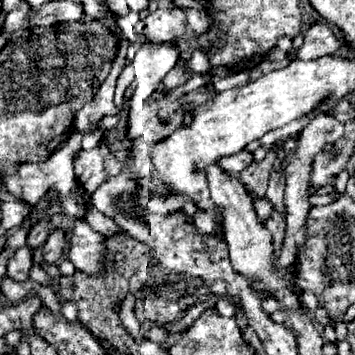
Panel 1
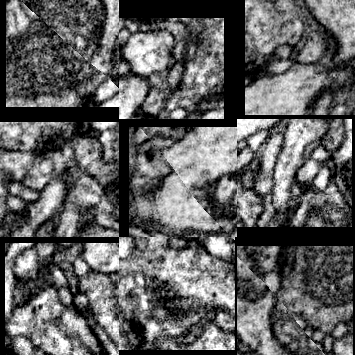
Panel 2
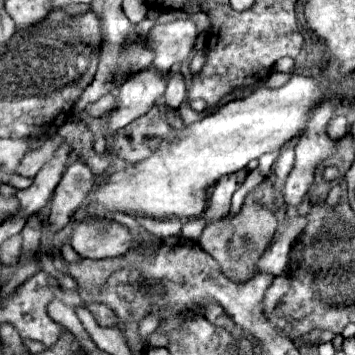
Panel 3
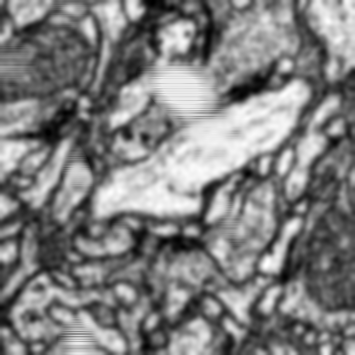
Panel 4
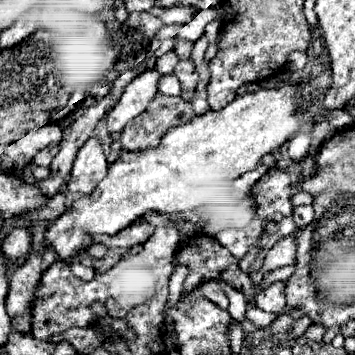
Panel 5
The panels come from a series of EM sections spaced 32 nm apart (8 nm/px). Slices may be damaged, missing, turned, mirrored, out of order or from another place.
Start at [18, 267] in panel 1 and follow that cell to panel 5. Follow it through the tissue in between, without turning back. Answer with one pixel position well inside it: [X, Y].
[18, 243]

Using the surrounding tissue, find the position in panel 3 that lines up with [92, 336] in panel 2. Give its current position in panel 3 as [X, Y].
[79, 322]

